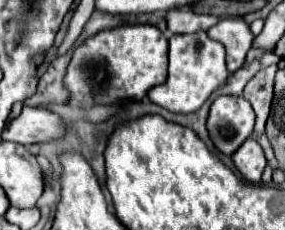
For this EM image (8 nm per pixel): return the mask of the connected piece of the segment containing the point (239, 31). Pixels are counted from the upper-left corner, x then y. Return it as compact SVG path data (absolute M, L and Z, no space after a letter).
M240 17L220 19L214 27L208 29L208 35L210 35L210 39L220 41L226 47L228 71L230 73L238 71L244 65L246 53L250 51L252 41L254 41L254 35L250 33L244 19L240 19Z

